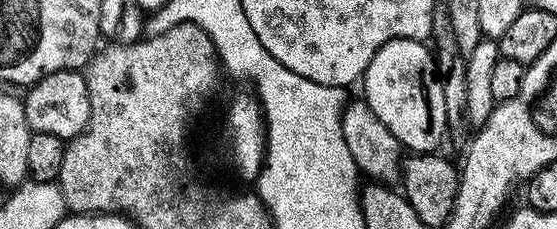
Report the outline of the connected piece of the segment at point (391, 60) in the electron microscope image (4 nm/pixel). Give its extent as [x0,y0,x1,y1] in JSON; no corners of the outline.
[360,38,447,155]

